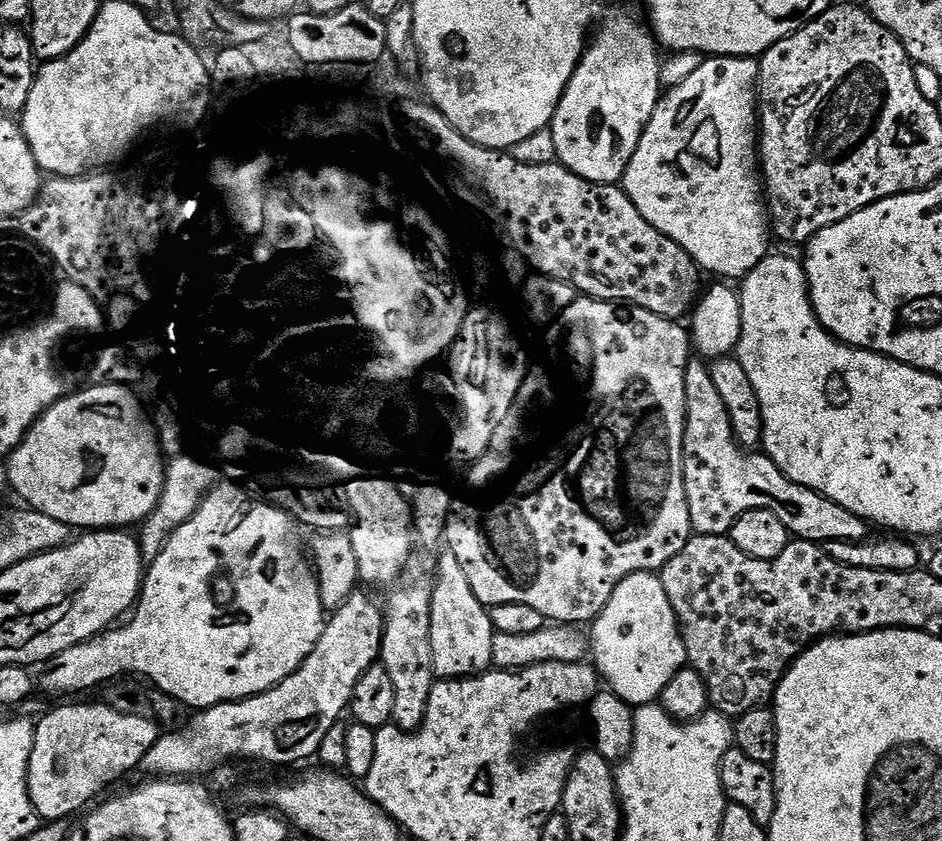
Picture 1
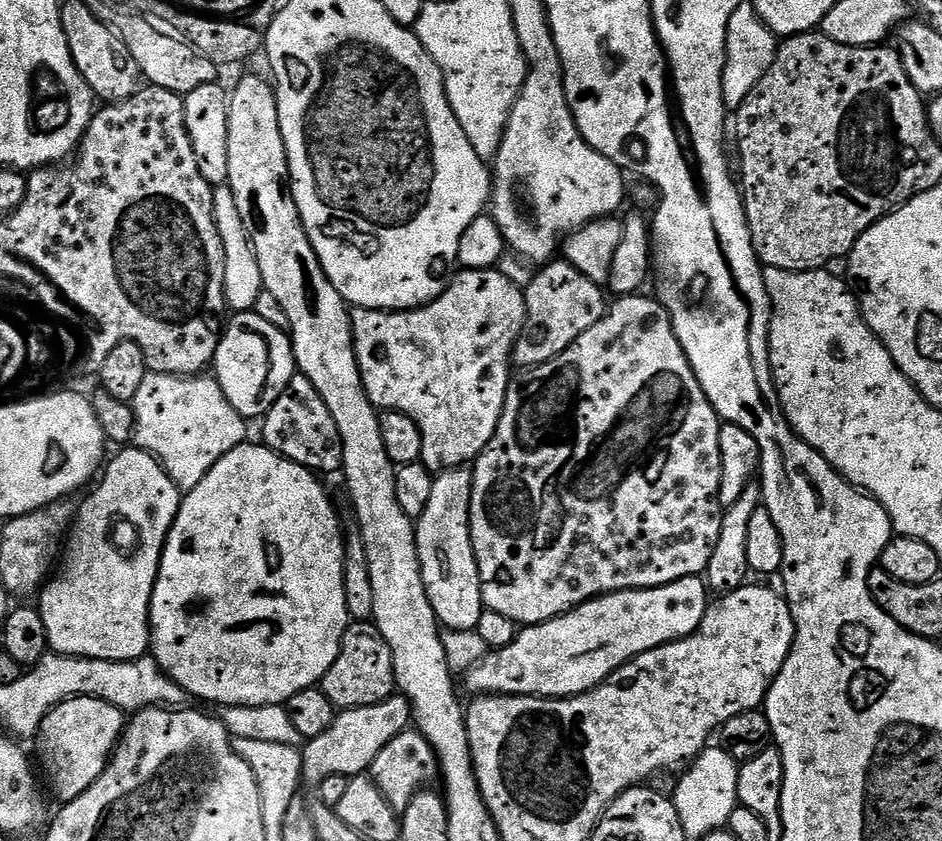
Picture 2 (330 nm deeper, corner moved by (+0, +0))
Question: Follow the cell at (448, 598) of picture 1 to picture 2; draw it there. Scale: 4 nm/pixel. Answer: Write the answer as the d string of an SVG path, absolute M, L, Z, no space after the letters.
M471 467L448 468L445 472L435 473L430 502L426 510L422 510L420 519L415 521L422 582L430 598L430 606L434 606L437 621L450 632L473 631L485 609L470 530L471 493Z

